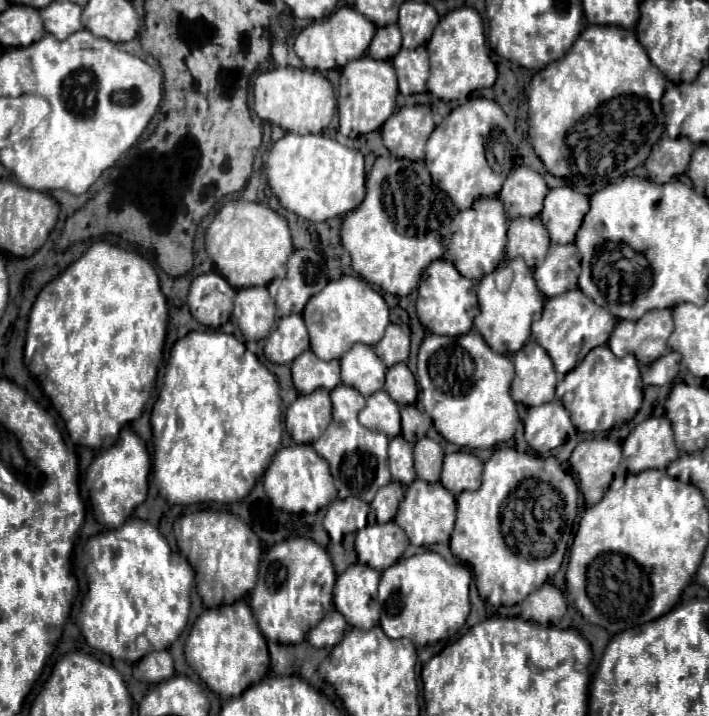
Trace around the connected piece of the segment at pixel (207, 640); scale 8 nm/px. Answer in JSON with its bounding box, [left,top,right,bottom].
[184,600,268,698]

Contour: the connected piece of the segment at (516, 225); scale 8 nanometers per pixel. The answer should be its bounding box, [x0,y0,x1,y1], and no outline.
[508,218,550,268]

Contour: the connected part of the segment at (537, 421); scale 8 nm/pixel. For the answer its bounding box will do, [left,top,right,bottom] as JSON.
[524,400,577,456]

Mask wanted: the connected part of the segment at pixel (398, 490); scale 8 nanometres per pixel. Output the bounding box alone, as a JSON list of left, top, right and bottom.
[368,482,404,524]

